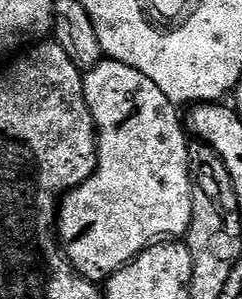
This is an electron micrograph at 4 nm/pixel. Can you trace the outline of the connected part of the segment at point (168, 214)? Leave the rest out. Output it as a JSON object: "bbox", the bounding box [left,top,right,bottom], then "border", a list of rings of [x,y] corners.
{"bbox":[58,60,192,283],"border":[[[101,60],[84,74],[84,95],[96,121],[96,170],[58,202],[58,241],[70,264],[86,280],[107,283],[143,250],[161,240],[187,235],[192,215],[192,185],[188,179],[188,143],[182,114],[138,68]]]}

